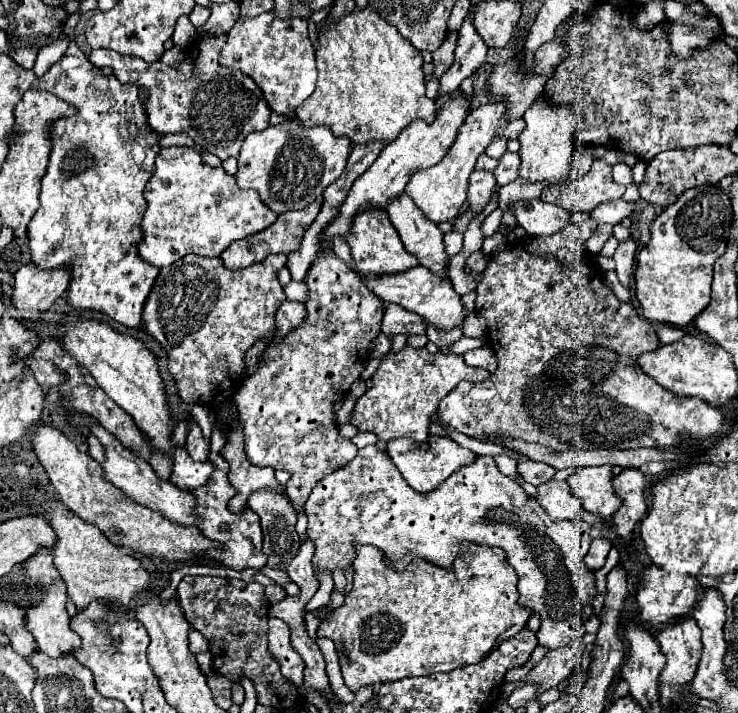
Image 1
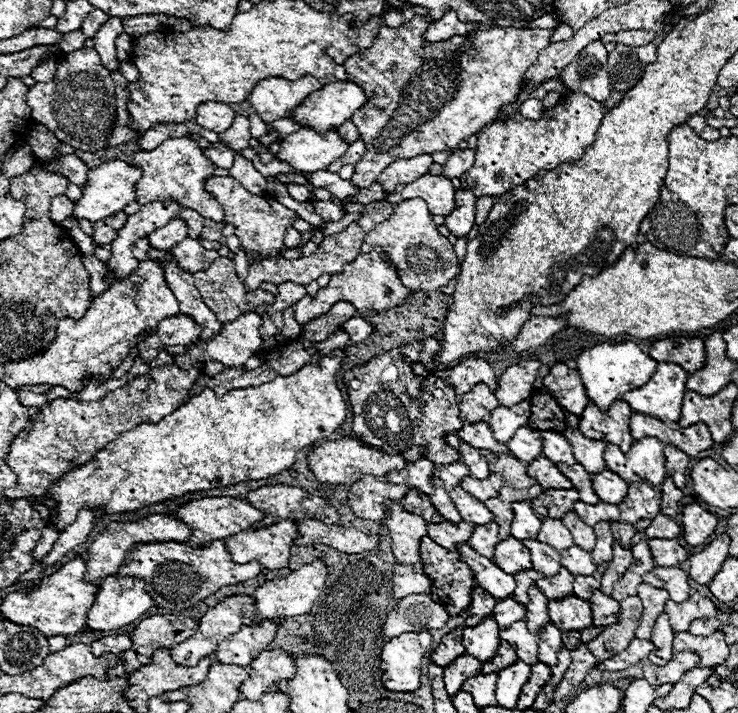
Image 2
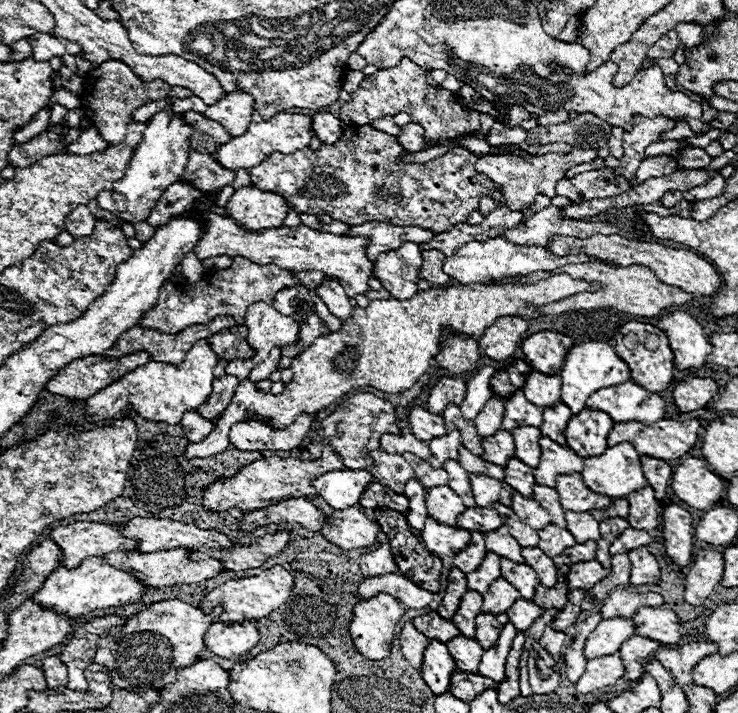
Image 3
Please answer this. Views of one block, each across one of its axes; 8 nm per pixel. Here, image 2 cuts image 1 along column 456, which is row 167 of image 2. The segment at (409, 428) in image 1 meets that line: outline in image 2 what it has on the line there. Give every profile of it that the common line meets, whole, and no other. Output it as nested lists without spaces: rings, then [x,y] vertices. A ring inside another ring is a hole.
[[[416,14],[408,24],[404,26],[398,26],[398,28],[388,28],[388,26],[382,26],[378,36],[374,38],[374,44],[370,48],[364,48],[360,52],[356,52],[354,56],[350,56],[346,62],[344,62],[344,68],[346,68],[346,74],[348,78],[346,80],[352,80],[356,82],[364,92],[368,92],[370,100],[364,108],[360,108],[358,112],[354,112],[352,120],[354,124],[358,126],[360,130],[360,138],[364,140],[366,144],[366,154],[362,156],[362,160],[356,164],[356,174],[352,176],[352,182],[358,186],[358,188],[368,188],[370,184],[376,182],[378,174],[388,166],[392,164],[394,160],[400,160],[400,158],[414,158],[414,156],[420,156],[420,154],[434,154],[434,152],[444,152],[444,150],[454,150],[458,146],[460,140],[466,140],[468,136],[476,134],[484,124],[496,120],[496,116],[500,114],[500,108],[504,104],[512,104],[516,102],[520,90],[524,88],[524,74],[526,70],[534,64],[534,60],[538,58],[540,50],[548,48],[552,42],[550,42],[550,36],[554,32],[554,28],[550,30],[542,30],[542,28],[498,28],[498,26],[492,26],[490,30],[478,30],[478,32],[470,32],[470,36],[452,36],[450,40],[440,40],[440,42],[428,42],[422,38],[424,34],[424,28],[428,26],[426,18],[422,14]]]

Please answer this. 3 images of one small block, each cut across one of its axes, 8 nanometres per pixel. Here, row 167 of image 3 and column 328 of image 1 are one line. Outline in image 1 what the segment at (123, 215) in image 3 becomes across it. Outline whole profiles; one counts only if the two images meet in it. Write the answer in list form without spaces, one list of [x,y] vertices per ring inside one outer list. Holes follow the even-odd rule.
[[[296,118],[276,124],[276,126],[270,124],[268,128],[260,130],[260,132],[250,132],[246,136],[242,150],[238,154],[236,182],[238,182],[238,188],[242,188],[242,190],[250,190],[250,188],[256,190],[260,194],[260,200],[276,214],[282,214],[286,210],[302,210],[310,202],[320,198],[324,188],[328,184],[332,184],[334,178],[340,178],[350,150],[352,150],[350,142],[346,142],[346,138],[334,138],[334,134],[330,134],[328,126],[304,128]]]

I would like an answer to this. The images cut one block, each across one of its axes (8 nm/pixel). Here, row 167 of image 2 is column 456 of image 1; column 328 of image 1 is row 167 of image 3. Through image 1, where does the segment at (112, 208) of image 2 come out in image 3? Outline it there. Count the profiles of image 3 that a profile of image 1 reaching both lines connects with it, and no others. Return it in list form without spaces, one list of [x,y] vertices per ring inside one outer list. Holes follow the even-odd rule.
[[[282,112],[278,116],[272,116],[270,120],[264,120],[258,124],[252,122],[244,136],[236,136],[230,142],[226,142],[222,148],[218,148],[218,152],[214,152],[214,158],[218,160],[218,164],[222,164],[224,168],[230,168],[230,170],[252,168],[252,166],[258,166],[272,152],[292,154],[292,152],[304,148],[310,138],[312,138],[312,118],[310,116]]]

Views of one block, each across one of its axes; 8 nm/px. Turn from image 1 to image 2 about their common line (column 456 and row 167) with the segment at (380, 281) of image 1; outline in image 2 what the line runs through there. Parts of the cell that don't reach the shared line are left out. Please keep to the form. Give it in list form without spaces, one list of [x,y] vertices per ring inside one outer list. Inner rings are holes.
[[[300,128],[282,140],[276,158],[286,160],[296,172],[318,172],[346,154],[348,146],[350,144],[342,140],[338,130],[320,134],[312,128]]]

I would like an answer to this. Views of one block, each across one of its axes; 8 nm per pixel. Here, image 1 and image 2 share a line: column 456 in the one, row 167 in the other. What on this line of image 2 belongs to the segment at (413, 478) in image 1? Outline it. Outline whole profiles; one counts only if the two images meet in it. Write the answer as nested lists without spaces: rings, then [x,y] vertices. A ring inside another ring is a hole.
[[[456,150],[444,164],[446,178],[460,178],[474,164],[474,150]]]

